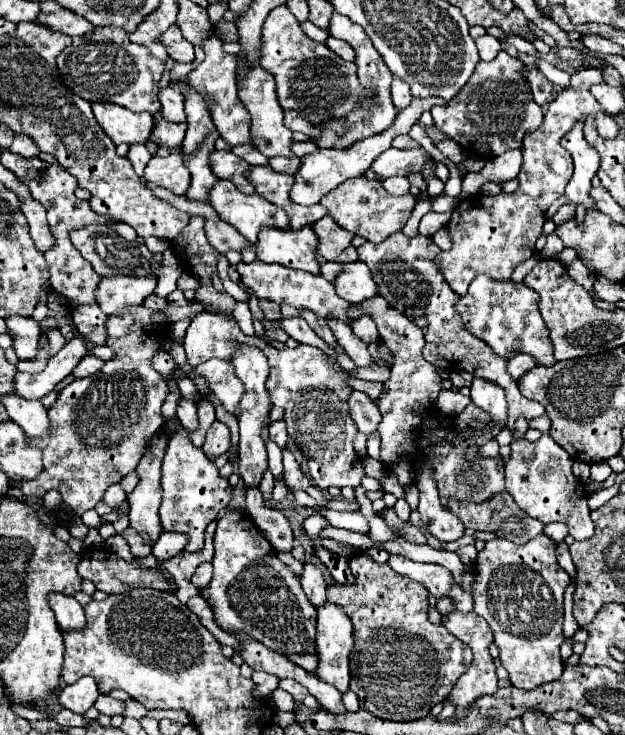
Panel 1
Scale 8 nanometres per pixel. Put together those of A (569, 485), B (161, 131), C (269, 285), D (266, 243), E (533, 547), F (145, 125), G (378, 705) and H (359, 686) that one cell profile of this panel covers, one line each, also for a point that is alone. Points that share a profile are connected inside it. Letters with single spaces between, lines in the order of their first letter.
A
B
C
D
E
F
G H

